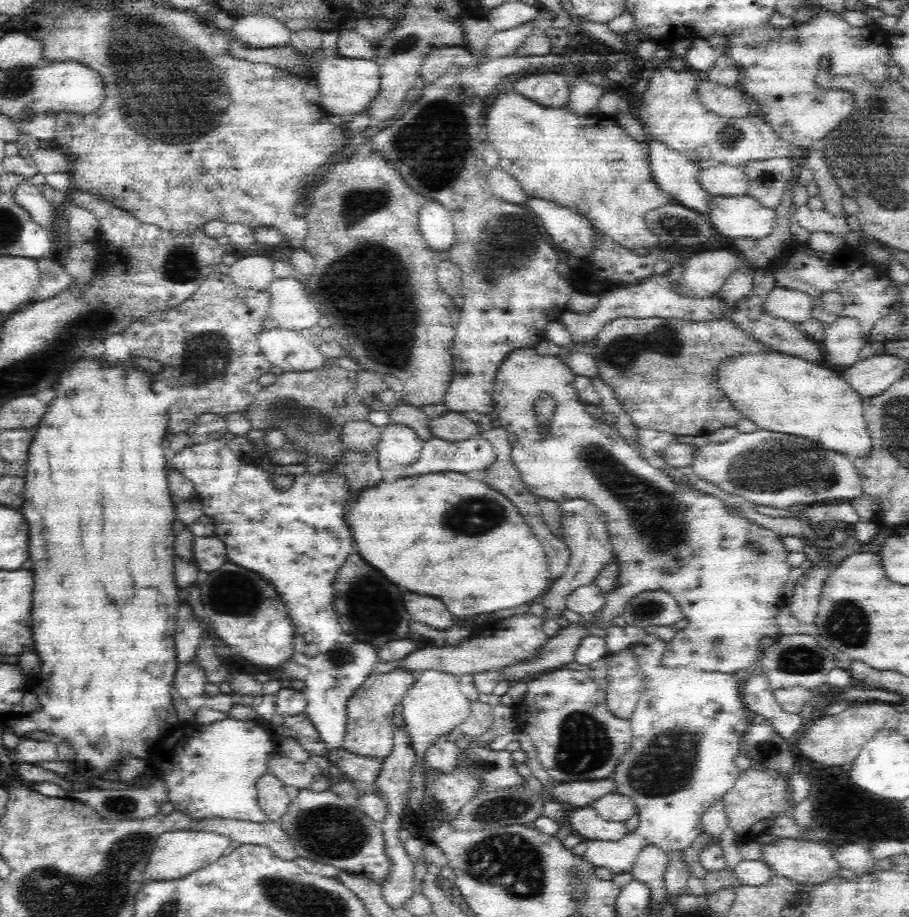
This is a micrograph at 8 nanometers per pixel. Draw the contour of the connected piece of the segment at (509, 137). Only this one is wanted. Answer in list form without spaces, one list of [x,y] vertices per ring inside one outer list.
[[[516,92],[493,98],[484,118],[485,140],[492,142],[504,168],[530,198],[549,200],[581,214],[595,229],[629,251],[636,248],[665,248],[646,225],[646,214],[660,206],[673,204],[670,194],[655,184],[649,166],[648,145],[636,141],[616,118],[599,112],[582,117],[568,108],[545,108]]]

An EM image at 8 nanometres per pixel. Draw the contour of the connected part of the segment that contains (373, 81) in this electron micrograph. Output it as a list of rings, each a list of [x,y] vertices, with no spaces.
[[[322,33],[321,50],[325,53],[325,58],[312,79],[320,89],[319,106],[332,116],[366,112],[366,108],[369,108],[380,92],[380,65],[376,60],[340,57],[336,53],[336,48],[335,33]]]

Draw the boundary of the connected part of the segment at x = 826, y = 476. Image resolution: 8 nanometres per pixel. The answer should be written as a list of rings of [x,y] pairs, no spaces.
[[[758,429],[738,433],[724,444],[710,441],[694,449],[690,467],[700,480],[730,495],[742,496],[752,506],[788,510],[812,503],[849,502],[864,494],[859,472],[850,458],[804,437]]]

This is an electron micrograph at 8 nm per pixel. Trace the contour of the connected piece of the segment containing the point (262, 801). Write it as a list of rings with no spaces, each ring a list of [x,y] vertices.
[[[266,773],[256,780],[257,801],[268,821],[279,822],[288,810],[289,798],[284,783]]]

